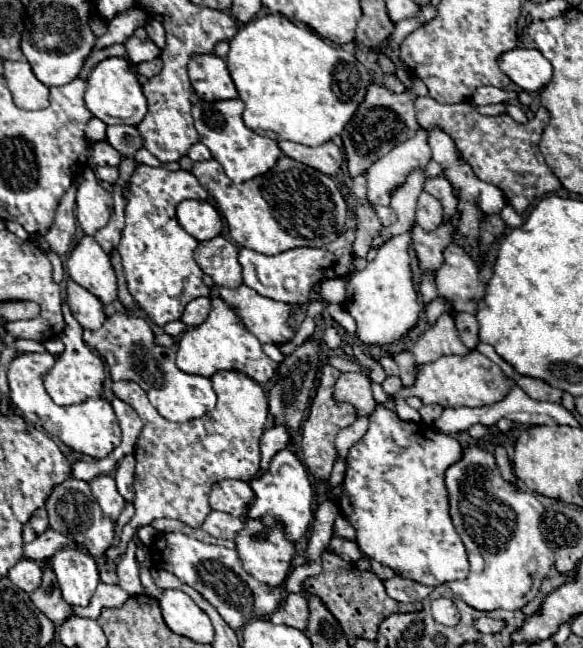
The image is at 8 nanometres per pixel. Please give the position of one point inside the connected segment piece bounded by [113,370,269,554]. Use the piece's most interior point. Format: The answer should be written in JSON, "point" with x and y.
{"point":[177,462]}

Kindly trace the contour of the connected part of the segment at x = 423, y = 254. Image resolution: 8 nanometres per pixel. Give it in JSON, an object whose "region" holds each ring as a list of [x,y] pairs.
{"region":[[[451,222],[441,224],[435,232],[423,232],[417,224],[413,228],[413,248],[419,258],[421,274],[435,274],[443,264],[443,250],[451,244]]]}

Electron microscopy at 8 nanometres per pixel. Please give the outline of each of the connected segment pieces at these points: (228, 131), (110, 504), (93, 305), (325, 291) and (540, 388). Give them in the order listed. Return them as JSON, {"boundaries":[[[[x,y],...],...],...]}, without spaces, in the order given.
{"boundaries":[[[[241,98],[215,100],[215,102],[197,100],[191,106],[191,116],[195,120],[195,128],[197,128],[199,136],[201,136],[201,142],[211,150],[213,158],[223,166],[225,174],[235,184],[251,180],[251,178],[255,178],[259,174],[265,174],[269,168],[273,168],[277,158],[283,154],[275,140],[259,136],[253,130],[245,128],[243,118],[241,118],[243,108],[245,108],[245,104],[243,104]]],[[[97,476],[89,482],[89,486],[91,486],[91,492],[93,492],[95,500],[99,502],[103,514],[109,516],[111,520],[117,520],[125,506],[125,500],[119,494],[113,476]]],[[[73,280],[67,282],[67,304],[69,304],[75,320],[87,330],[101,328],[101,324],[107,318],[103,302]]],[[[343,278],[325,280],[323,286],[317,290],[317,296],[319,296],[321,300],[325,300],[327,304],[329,304],[329,302],[339,302],[339,304],[343,304],[343,302],[345,302],[345,294],[347,294],[347,290],[345,290],[345,280],[343,280]]],[[[515,376],[515,382],[533,398],[533,400],[547,400],[547,402],[561,402],[561,390],[551,388],[547,382],[539,380],[539,378],[531,378],[531,376]]]]}

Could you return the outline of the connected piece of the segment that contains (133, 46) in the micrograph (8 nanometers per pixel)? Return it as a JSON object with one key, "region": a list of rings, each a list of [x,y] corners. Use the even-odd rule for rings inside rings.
{"region":[[[131,36],[127,42],[125,42],[125,48],[127,48],[127,54],[129,54],[129,60],[133,64],[139,64],[139,62],[147,62],[147,60],[155,60],[161,56],[161,48],[151,42],[151,40],[139,40],[135,36]]]}

